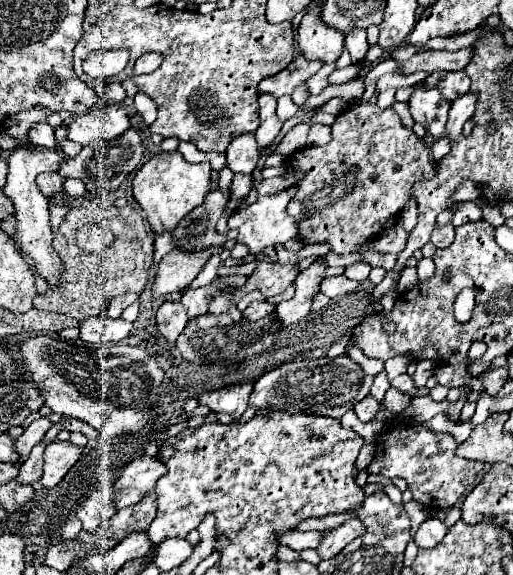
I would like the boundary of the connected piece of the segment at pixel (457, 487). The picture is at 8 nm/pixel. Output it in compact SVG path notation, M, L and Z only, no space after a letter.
M397 425L387 433L381 433L377 439L377 451L373 463L367 467L369 473L385 475L389 479L401 477L407 481L413 499L425 505L427 509L451 509L459 503L465 493L469 493L477 479L481 477L485 463L469 461L457 457L457 443L451 433L435 433L429 429L413 429L409 425Z

